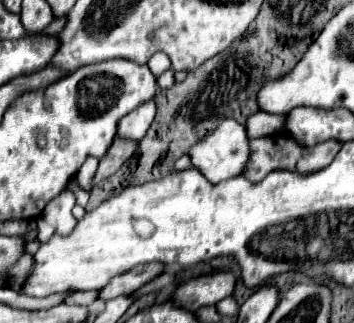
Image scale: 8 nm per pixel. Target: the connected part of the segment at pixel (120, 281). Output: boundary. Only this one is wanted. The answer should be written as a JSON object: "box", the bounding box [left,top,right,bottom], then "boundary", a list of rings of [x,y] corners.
{"box":[98,263,164,301],"boundary":[[[158,263],[136,265],[134,269],[118,275],[118,277],[112,277],[112,279],[108,281],[108,285],[104,285],[104,287],[98,291],[98,299],[108,301],[108,299],[114,299],[114,297],[118,297],[118,295],[122,295],[122,293],[138,291],[140,287],[144,287],[146,283],[150,283],[152,279],[156,279],[162,271],[164,271],[164,265],[158,265]]]}

